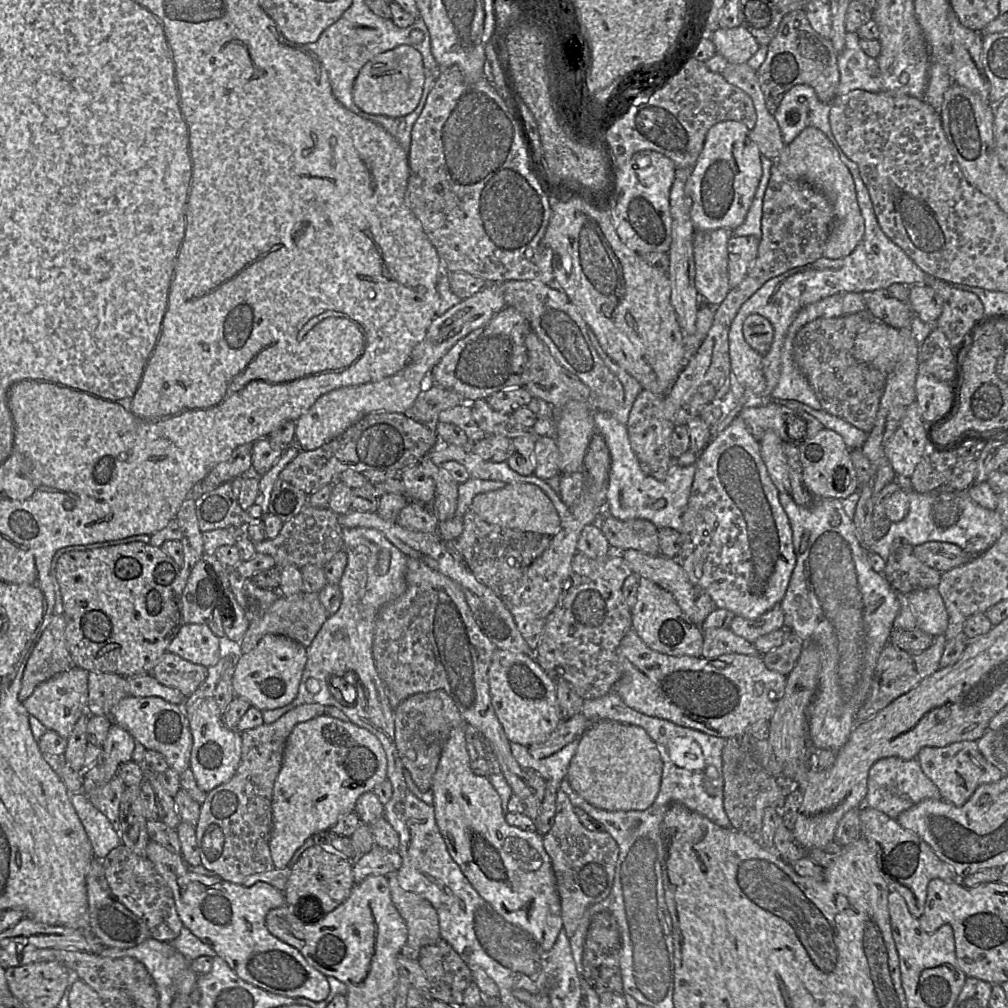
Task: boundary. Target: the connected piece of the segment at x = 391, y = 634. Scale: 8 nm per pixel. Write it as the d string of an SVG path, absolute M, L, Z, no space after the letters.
M407 558L405 579L405 591L398 598L384 605L375 621L372 654L381 680L390 695L398 701L420 692L442 690L447 693L467 726L491 742L493 753L491 751L490 756L497 758L513 794L520 797L524 806L523 814L535 823L544 798L546 780L534 770L521 767L516 761L511 752L511 743L492 706L488 671L492 656L498 648L481 631L462 589L451 578L431 569L418 559Z

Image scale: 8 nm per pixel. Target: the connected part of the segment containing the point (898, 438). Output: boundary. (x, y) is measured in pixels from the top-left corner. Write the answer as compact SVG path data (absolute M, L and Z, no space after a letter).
M916 401L907 408L899 426L889 439L885 454L898 478L910 478L918 463L935 447L931 443L930 426L926 423L920 413Z

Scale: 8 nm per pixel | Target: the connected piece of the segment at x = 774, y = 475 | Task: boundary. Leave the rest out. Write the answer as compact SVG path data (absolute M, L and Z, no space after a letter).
M765 432L760 443L760 454L768 474L780 494L790 494L791 486L787 458L783 451L783 441L776 432Z

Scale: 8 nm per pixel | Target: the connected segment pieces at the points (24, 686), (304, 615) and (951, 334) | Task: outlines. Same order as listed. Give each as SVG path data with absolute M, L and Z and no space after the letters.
M64 614L53 615L39 636L23 672L18 698L26 700L36 687L74 666L65 639L66 618Z
M299 592L290 597L279 595L259 619L250 622L242 640L238 644L231 644L232 655L238 656L241 653L249 652L267 634L286 636L307 648L329 616L330 614L320 602L316 592Z
M928 276L927 286L942 299L943 310L936 321L956 354L985 316L981 300L972 292L961 290L951 283Z

